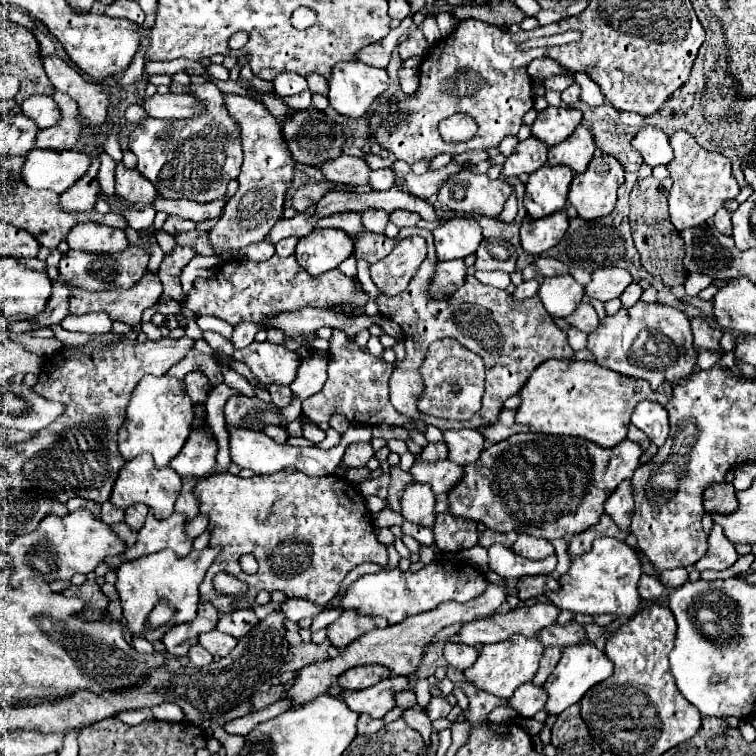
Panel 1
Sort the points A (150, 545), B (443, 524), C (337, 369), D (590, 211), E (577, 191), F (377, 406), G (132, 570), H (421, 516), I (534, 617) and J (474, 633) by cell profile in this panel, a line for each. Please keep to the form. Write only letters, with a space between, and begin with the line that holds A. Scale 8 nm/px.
A
B
C F
D E
G
H
I J

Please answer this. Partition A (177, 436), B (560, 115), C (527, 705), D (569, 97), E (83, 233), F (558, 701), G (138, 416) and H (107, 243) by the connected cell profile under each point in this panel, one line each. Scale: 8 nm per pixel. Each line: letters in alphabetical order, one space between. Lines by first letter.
A G
B
C
D
E H
F

